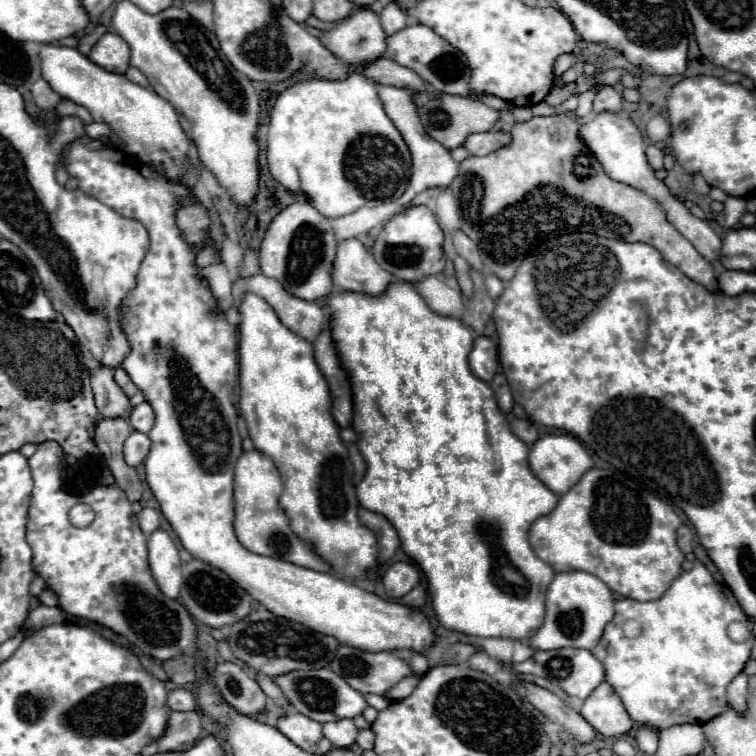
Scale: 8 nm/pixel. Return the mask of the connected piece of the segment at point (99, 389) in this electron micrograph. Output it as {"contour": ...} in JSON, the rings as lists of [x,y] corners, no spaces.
{"contour":[[[104,365],[96,367],[90,373],[90,383],[92,383],[96,407],[102,417],[128,417],[130,415],[132,407],[128,403],[128,397],[114,383],[110,367],[104,367]]]}

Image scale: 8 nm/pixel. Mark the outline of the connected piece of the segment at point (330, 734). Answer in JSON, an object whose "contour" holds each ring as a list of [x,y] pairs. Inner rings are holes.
{"contour":[[[350,719],[324,723],[324,737],[334,747],[350,747],[356,741],[356,735],[358,735],[358,729]]]}

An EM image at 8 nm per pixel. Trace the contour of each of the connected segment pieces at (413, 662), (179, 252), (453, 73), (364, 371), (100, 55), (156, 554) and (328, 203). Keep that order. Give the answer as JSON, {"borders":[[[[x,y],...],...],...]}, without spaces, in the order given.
{"borders":[[[[414,653],[414,655],[410,655],[410,667],[412,667],[412,671],[416,673],[416,675],[424,675],[426,671],[428,671],[428,659],[424,657],[424,655],[420,655],[420,653]]],[[[78,137],[68,143],[60,155],[60,165],[66,167],[70,177],[78,179],[78,189],[118,211],[124,217],[132,217],[140,221],[150,235],[150,249],[140,265],[136,287],[124,297],[120,307],[120,327],[130,343],[130,353],[124,357],[120,367],[130,375],[132,383],[138,385],[136,379],[136,343],[142,343],[142,379],[140,391],[144,399],[154,407],[154,427],[148,433],[152,445],[150,453],[144,461],[146,481],[160,503],[164,517],[170,521],[174,533],[180,537],[186,551],[190,551],[196,559],[218,567],[234,579],[244,591],[252,595],[258,603],[262,603],[270,613],[302,623],[318,633],[332,635],[340,643],[358,647],[362,651],[396,651],[396,649],[414,649],[422,651],[434,643],[434,629],[426,615],[418,609],[410,609],[400,603],[390,603],[380,599],[374,593],[360,589],[356,583],[342,581],[328,573],[310,571],[298,565],[292,565],[282,559],[256,555],[240,545],[234,535],[234,495],[232,495],[232,479],[234,465],[242,453],[242,439],[236,429],[236,409],[230,401],[230,393],[238,379],[238,331],[228,325],[224,315],[210,313],[216,305],[208,285],[198,277],[198,269],[194,265],[196,251],[190,247],[176,227],[176,205],[190,191],[182,185],[172,185],[170,181],[158,179],[148,167],[136,169],[128,163],[112,161],[110,155],[118,155],[114,147],[90,149],[90,137]]],[[[424,25],[406,27],[406,29],[398,31],[396,35],[388,37],[386,57],[400,63],[400,65],[404,65],[404,67],[408,67],[408,69],[414,69],[422,79],[426,79],[440,93],[472,95],[472,91],[468,87],[468,83],[470,83],[470,67],[468,67],[466,57],[456,47],[446,43],[446,39],[436,35],[430,27],[424,27]]],[[[392,281],[384,293],[380,295],[366,295],[366,293],[354,293],[354,291],[336,291],[326,295],[326,299],[320,299],[322,307],[330,309],[328,315],[328,327],[332,333],[334,349],[338,351],[338,359],[344,367],[344,371],[350,375],[352,385],[352,399],[354,399],[354,415],[352,415],[352,427],[358,435],[358,449],[366,461],[366,475],[356,487],[358,501],[364,509],[384,515],[394,529],[398,531],[398,537],[402,541],[404,553],[414,559],[420,569],[424,571],[428,579],[428,591],[432,597],[432,607],[436,611],[436,617],[442,627],[460,631],[464,635],[478,635],[478,637],[508,637],[508,639],[528,639],[542,623],[544,619],[544,597],[546,587],[550,585],[550,579],[554,579],[554,571],[548,563],[538,559],[528,543],[528,529],[530,525],[550,513],[556,503],[558,495],[552,493],[528,467],[528,445],[520,441],[512,431],[510,425],[500,411],[494,393],[488,383],[472,375],[468,367],[468,353],[472,349],[472,333],[470,329],[456,317],[444,317],[434,313],[422,299],[422,295],[416,291],[414,285]]],[[[106,33],[92,47],[88,59],[106,71],[124,73],[130,67],[130,63],[128,63],[130,61],[130,49],[122,37],[118,37],[116,33]]],[[[156,529],[148,537],[148,561],[152,575],[166,597],[176,599],[182,587],[182,573],[180,573],[180,555],[174,547],[174,541],[164,529]]],[[[350,71],[350,75],[346,79],[318,79],[318,77],[312,77],[312,79],[304,79],[300,83],[294,83],[290,85],[288,89],[284,89],[274,107],[272,107],[272,113],[270,113],[270,127],[268,127],[268,145],[266,145],[266,159],[268,159],[268,169],[272,173],[272,177],[286,189],[290,191],[296,191],[302,193],[308,197],[310,205],[314,209],[318,209],[322,215],[326,217],[342,217],[342,215],[348,215],[348,213],[354,213],[356,209],[360,207],[376,207],[388,199],[398,199],[406,187],[408,187],[408,181],[410,181],[410,173],[412,173],[412,161],[410,161],[410,151],[400,135],[400,131],[394,127],[394,123],[390,121],[390,117],[384,113],[384,107],[382,107],[382,101],[378,99],[378,93],[376,93],[376,87],[362,75],[362,73],[356,73],[356,71]]]]}

